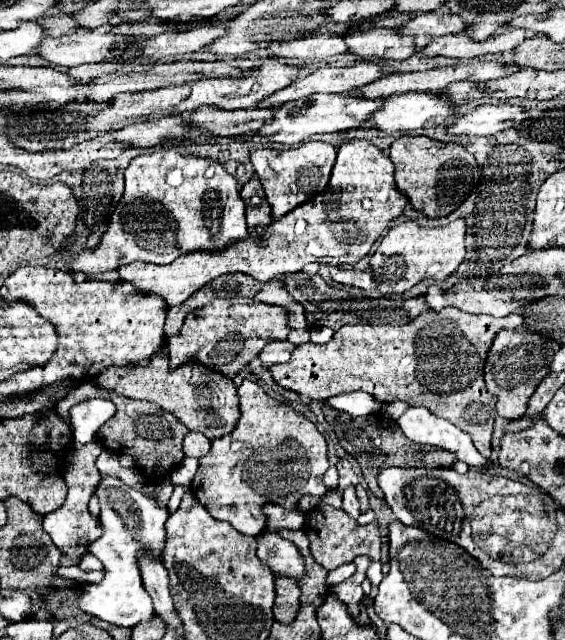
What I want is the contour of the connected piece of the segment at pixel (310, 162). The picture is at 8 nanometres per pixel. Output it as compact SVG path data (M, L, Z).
M302 142L300 146L288 150L258 148L250 154L250 162L264 188L266 200L272 208L272 216L280 218L302 202L308 202L328 186L330 172L336 162L336 148L326 142Z

